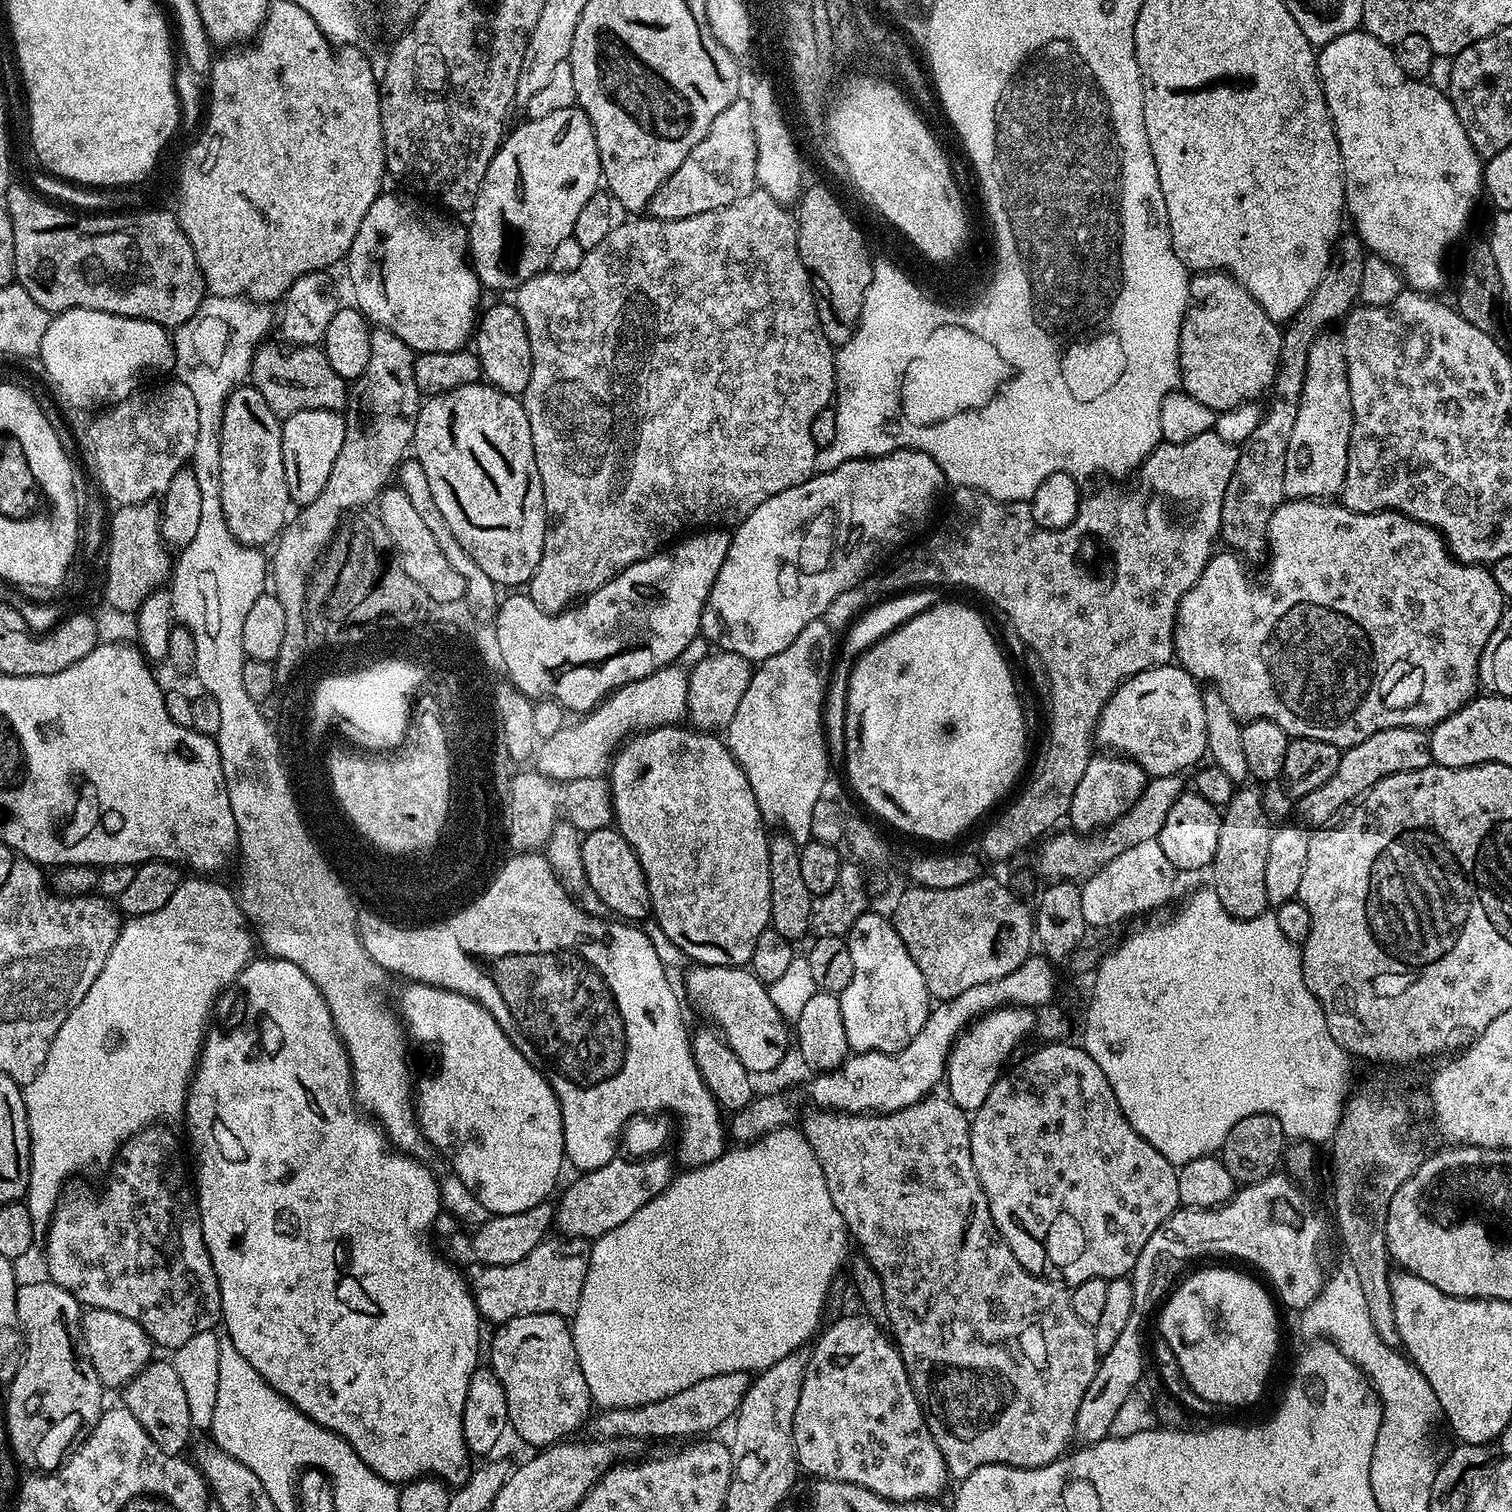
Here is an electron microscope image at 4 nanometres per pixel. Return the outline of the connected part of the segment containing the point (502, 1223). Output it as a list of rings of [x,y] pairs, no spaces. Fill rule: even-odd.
[[[544,1201],[538,1206],[528,1211],[522,1211],[518,1215],[493,1215],[481,1221],[472,1236],[466,1231],[458,1229],[459,1221],[450,1214],[442,1214],[437,1217],[434,1225],[435,1231],[444,1238],[445,1255],[463,1264],[513,1264],[520,1261],[528,1253],[532,1253],[546,1237],[548,1228],[551,1229],[555,1219],[555,1207],[549,1202]],[[456,1259],[456,1260],[455,1260]]]

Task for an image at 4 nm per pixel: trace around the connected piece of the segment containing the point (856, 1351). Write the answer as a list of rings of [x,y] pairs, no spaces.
[[[863,1314],[844,1316],[826,1328],[811,1345],[798,1410],[794,1410],[792,1437],[799,1467],[821,1480],[857,1484],[888,1500],[935,1501],[944,1483],[949,1483],[948,1467],[926,1426],[900,1349]]]

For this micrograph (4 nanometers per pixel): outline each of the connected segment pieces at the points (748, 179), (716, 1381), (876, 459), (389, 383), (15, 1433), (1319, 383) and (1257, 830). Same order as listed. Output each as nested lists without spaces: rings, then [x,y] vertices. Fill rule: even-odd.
[[[737,98],[710,122],[702,142],[686,154],[686,162],[656,191],[647,211],[657,220],[686,218],[730,206],[730,202],[753,192],[757,184],[756,115],[752,113],[751,99]]]
[[[727,1372],[726,1374],[712,1375],[680,1390],[670,1398],[659,1400],[658,1403],[644,1404],[642,1407],[609,1408],[599,1411],[596,1418],[591,1419],[591,1432],[603,1439],[637,1438],[668,1438],[670,1436],[698,1436],[708,1434],[720,1424],[728,1421],[740,1408],[741,1400],[748,1392],[751,1377],[747,1372]]]
[[[900,446],[895,450],[890,450],[886,453],[885,456],[874,456],[866,460],[848,460],[842,466],[838,466],[837,468],[832,468],[829,473],[818,473],[809,476],[806,482],[802,482],[798,486],[794,486],[790,490],[782,490],[782,494],[774,494],[774,498],[766,498],[766,502],[762,502],[762,506],[758,506],[754,511],[750,513],[745,520],[740,521],[739,524],[735,525],[734,531],[731,533],[730,539],[728,541],[728,553],[726,554],[726,558],[722,562],[722,566],[718,570],[718,574],[714,578],[714,586],[710,590],[710,594],[708,595],[708,601],[704,603],[704,613],[702,614],[702,618],[700,619],[700,631],[703,633],[705,637],[709,641],[715,642],[717,640],[719,647],[723,649],[725,652],[737,652],[742,658],[746,658],[750,662],[759,662],[765,660],[766,658],[770,658],[774,654],[778,654],[778,650],[786,650],[786,646],[790,646],[790,642],[794,642],[794,638],[798,638],[798,634],[802,634],[802,630],[806,627],[810,622],[814,622],[815,620],[821,619],[823,614],[828,606],[843,591],[850,591],[855,589],[857,586],[863,585],[863,580],[867,578],[868,575],[871,574],[872,571],[875,570],[876,567],[879,566],[880,563],[883,562],[884,559],[887,558],[888,555],[891,554],[892,551],[895,550],[896,547],[899,546],[900,543],[903,542],[907,536],[912,536],[916,531],[919,530],[920,527],[923,526],[924,523],[928,520],[928,515],[932,512],[932,507],[936,504],[936,495],[940,492],[940,487],[945,487],[946,481],[944,479],[944,471],[938,466],[938,462],[934,462],[934,458],[930,454],[926,454],[925,452],[921,452],[919,448],[913,448],[911,446]]]
[[[387,330],[373,331],[370,338],[370,362],[366,362],[366,370],[354,382],[354,392],[360,395],[360,416],[348,416],[346,420],[346,438],[342,442],[342,450],[338,450],[338,458],[334,458],[334,467],[330,470],[330,478],[326,478],[326,486],[314,502],[303,505],[299,509],[310,520],[310,528],[322,528],[322,547],[327,549],[333,543],[336,527],[344,515],[355,513],[369,507],[368,503],[375,501],[393,479],[397,464],[405,457],[404,451],[409,451],[412,434],[416,431],[416,413],[420,391],[414,382],[412,362],[414,353],[393,332]]]
[[[47,1278],[21,1283],[16,1290],[16,1305],[24,1357],[8,1388],[7,1443],[12,1444],[16,1455],[12,1456],[21,1469],[55,1470],[82,1433],[100,1421],[100,1414],[106,1408],[106,1389],[94,1366],[82,1360],[80,1364],[76,1357],[72,1336],[64,1325],[64,1311],[75,1309],[77,1303],[66,1289]]]
[[[1325,330],[1312,339],[1306,354],[1304,381],[1298,418],[1294,418],[1294,434],[1286,450],[1284,494],[1288,500],[1315,500],[1336,498],[1343,493],[1350,434],[1352,433],[1352,407],[1348,367],[1344,357],[1344,341],[1331,330]]]
[[[1237,787],[1220,817],[1218,850],[1210,868],[1216,871],[1210,880],[1216,889],[1218,902],[1235,920],[1249,920],[1265,915],[1270,905],[1266,898],[1266,854],[1270,854],[1273,825],[1268,825],[1264,813],[1264,796],[1256,788]]]

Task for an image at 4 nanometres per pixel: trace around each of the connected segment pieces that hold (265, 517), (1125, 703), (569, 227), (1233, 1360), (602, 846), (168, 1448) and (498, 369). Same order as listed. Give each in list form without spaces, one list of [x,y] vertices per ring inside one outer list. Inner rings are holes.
[[[237,386],[228,393],[220,423],[220,449],[222,450],[222,510],[226,514],[226,526],[240,544],[250,548],[271,545],[280,531],[286,527],[284,511],[290,508],[288,487],[282,466],[281,417],[266,406],[266,398],[257,388]]]
[[[1169,662],[1160,668],[1151,668],[1134,674],[1124,681],[1116,693],[1108,699],[1096,724],[1095,739],[1100,740],[1113,753],[1133,760],[1149,777],[1175,776],[1184,773],[1186,768],[1199,765],[1208,751],[1206,734],[1206,710],[1201,685],[1191,672],[1175,663]]]
[[[578,106],[554,110],[554,114],[546,114],[546,118],[537,120],[525,119],[524,124],[520,124],[516,129],[509,131],[504,136],[499,148],[496,149],[494,158],[486,170],[486,178],[478,190],[476,200],[472,203],[470,217],[472,221],[467,221],[466,231],[468,234],[468,247],[470,249],[470,264],[474,269],[477,278],[480,279],[481,285],[488,288],[509,288],[515,289],[524,280],[535,276],[537,272],[545,271],[549,267],[554,252],[554,246],[562,242],[565,238],[572,235],[574,222],[578,222],[578,210],[586,206],[586,201],[601,187],[602,173],[600,171],[600,155],[596,145],[596,131],[590,122],[588,115]]]
[[[1200,1268],[1169,1294],[1160,1312],[1159,1335],[1170,1342],[1170,1350],[1174,1350],[1185,1382],[1194,1394],[1208,1400],[1212,1406],[1225,1404],[1228,1408],[1244,1408],[1247,1404],[1258,1403],[1264,1396],[1264,1387],[1280,1348],[1280,1324],[1276,1321],[1277,1305],[1269,1289],[1263,1286],[1236,1268]]]
[[[609,826],[599,828],[593,832],[587,833],[583,837],[581,846],[582,866],[584,867],[587,887],[591,890],[606,907],[612,912],[617,912],[617,917],[623,918],[628,922],[644,922],[640,920],[649,919],[652,903],[650,902],[650,894],[648,893],[648,883],[644,877],[642,866],[636,857],[636,851],[626,842],[626,838],[620,835],[615,827]]]
[[[155,1359],[149,1361],[132,1380],[129,1380],[121,1391],[123,1407],[134,1415],[142,1428],[150,1434],[151,1440],[164,1453],[171,1456],[181,1455],[190,1436],[190,1426],[193,1418],[189,1414],[186,1393],[183,1392],[182,1382],[179,1381],[175,1365],[171,1361]]]
[[[515,303],[496,304],[493,308],[486,308],[483,309],[482,315],[474,328],[474,344],[476,340],[474,351],[480,360],[480,371],[483,379],[493,388],[506,393],[507,396],[519,397],[530,382],[530,370],[532,369],[530,338],[526,334],[526,322],[522,322],[522,314],[516,308]]]

